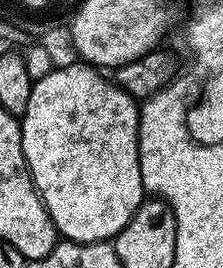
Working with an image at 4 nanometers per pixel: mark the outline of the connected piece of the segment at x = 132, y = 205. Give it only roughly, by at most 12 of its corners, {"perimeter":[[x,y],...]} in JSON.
{"perimeter":[[87,63],[32,82],[22,151],[57,234],[146,200],[140,105]]}

